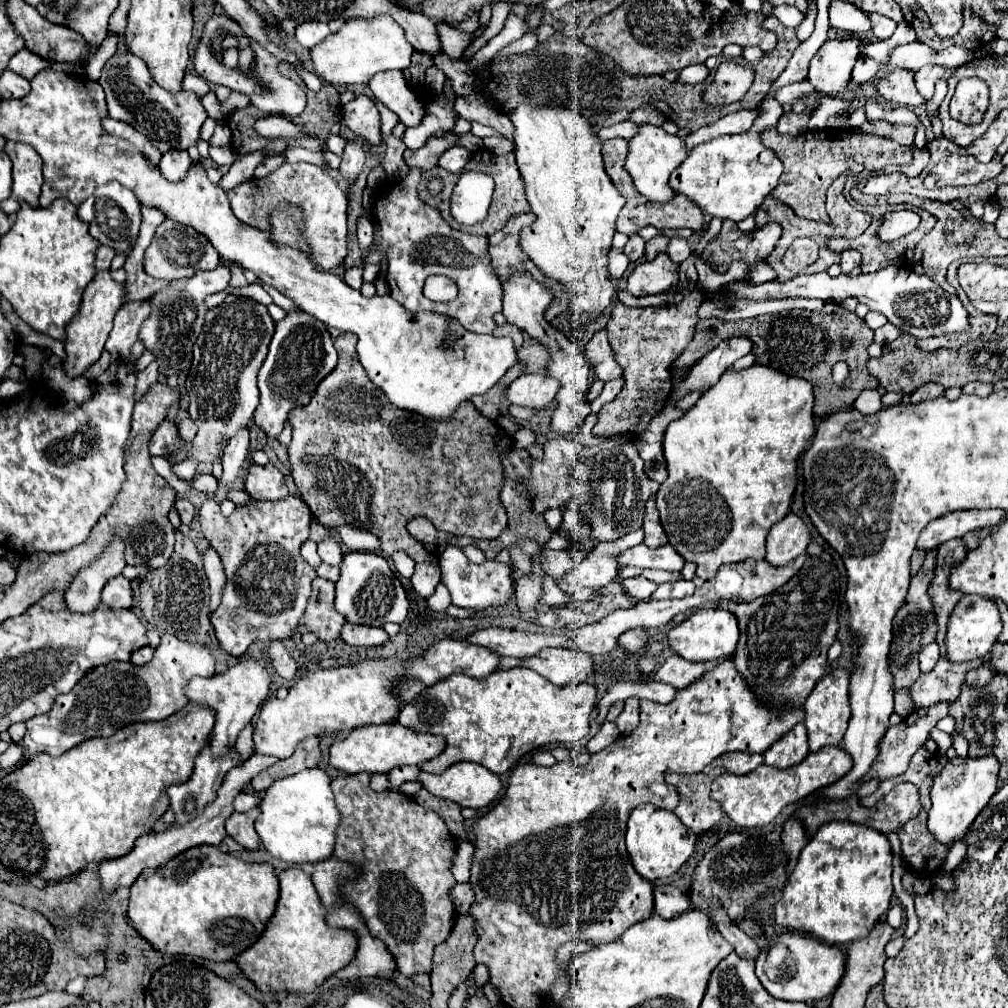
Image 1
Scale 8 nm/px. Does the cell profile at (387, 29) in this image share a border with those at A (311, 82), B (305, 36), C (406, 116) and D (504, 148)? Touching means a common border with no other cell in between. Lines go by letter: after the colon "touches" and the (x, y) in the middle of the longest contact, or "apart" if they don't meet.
A: touches (319, 76)
B: touches (321, 41)
C: touches (383, 71)
D: apart

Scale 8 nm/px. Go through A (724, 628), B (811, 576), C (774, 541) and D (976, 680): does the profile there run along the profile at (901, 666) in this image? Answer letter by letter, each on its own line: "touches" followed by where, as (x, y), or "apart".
A: apart
B: apart
C: apart
D: apart

